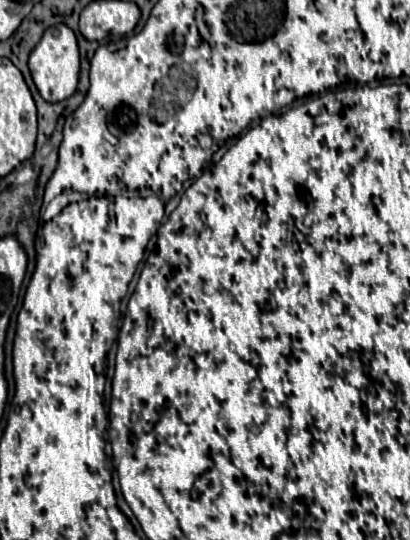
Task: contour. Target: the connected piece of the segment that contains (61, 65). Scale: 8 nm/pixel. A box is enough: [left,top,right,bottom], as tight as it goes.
[28,24,80,104]

